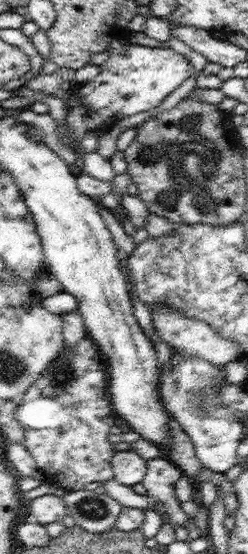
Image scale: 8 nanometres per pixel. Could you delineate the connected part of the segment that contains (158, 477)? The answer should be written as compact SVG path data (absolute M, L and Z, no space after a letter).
M159 456L155 460L147 460L147 474L141 480L141 486L145 488L145 494L153 500L153 506L157 504L167 516L167 520L175 526L183 526L187 518L187 514L179 508L181 502L177 502L173 494L173 486L181 476L181 468Z

